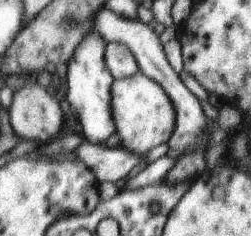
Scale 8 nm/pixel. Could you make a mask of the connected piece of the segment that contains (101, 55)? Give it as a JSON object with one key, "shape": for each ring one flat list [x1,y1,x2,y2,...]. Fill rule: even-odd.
{"shape":[[97,29,92,30,84,38,80,48,68,65,67,82,69,91,67,98,72,103,78,122,83,127,83,134,92,144,106,145,106,142,118,132,115,110,112,110,112,86,115,85,115,75,107,62,109,43]]}

